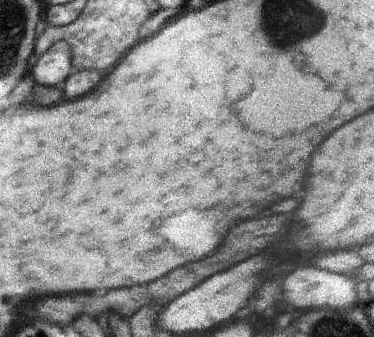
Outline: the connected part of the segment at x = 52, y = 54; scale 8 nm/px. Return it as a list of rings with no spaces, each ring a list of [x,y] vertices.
[[[55,42],[48,51],[39,54],[38,60],[30,68],[31,75],[42,86],[58,86],[64,82],[72,70],[70,50],[65,42]]]

